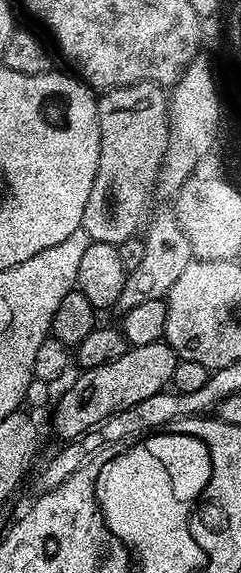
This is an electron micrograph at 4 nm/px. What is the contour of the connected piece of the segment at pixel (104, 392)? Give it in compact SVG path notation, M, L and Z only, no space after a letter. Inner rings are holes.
M162 341L128 349L121 360L113 360L113 364L82 371L78 375L80 378L60 398L58 395L54 403L56 432L63 440L78 440L102 426L114 414L149 400L149 396L164 393L171 386L176 365L175 353L166 341Z

